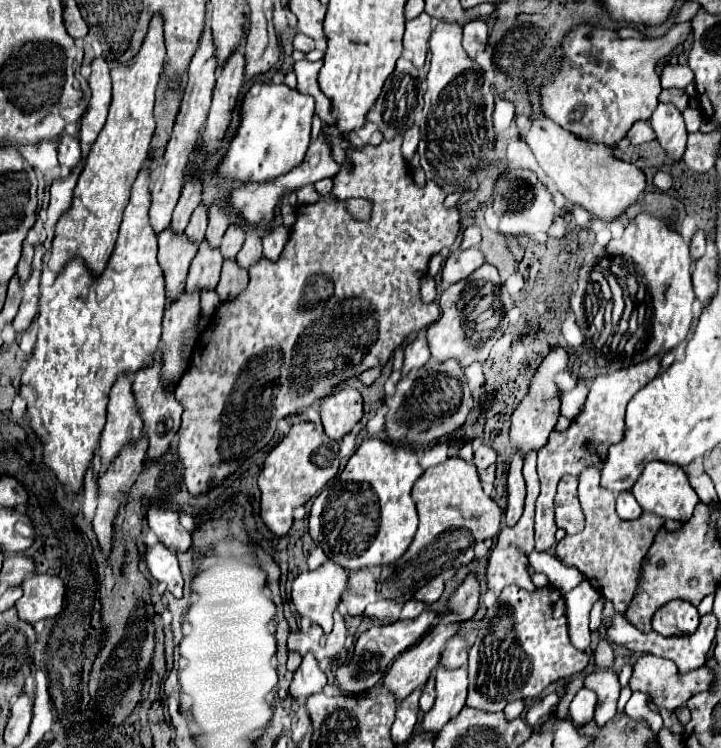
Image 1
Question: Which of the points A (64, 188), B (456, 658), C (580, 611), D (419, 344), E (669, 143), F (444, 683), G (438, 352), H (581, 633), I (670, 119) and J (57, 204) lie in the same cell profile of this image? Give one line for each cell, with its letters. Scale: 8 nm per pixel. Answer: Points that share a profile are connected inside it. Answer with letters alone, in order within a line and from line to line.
A J
B
C H
D
E I
F
G

